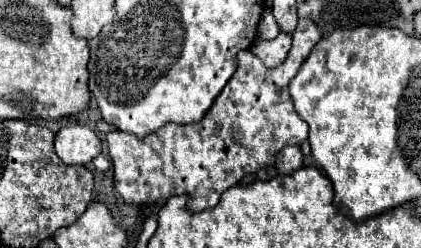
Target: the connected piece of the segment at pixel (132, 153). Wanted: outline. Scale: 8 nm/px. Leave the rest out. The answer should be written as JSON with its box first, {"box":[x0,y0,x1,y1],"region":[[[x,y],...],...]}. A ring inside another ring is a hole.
{"box":[105,19,321,209],"region":[[[299,19],[285,63],[267,69],[249,49],[239,53],[233,77],[199,123],[167,123],[145,139],[123,131],[107,133],[105,141],[113,159],[115,189],[125,203],[153,207],[159,199],[187,193],[191,209],[215,207],[221,193],[237,185],[247,173],[275,165],[275,155],[285,145],[301,145],[309,127],[291,103],[289,81],[319,41],[321,31],[315,21]]]}

